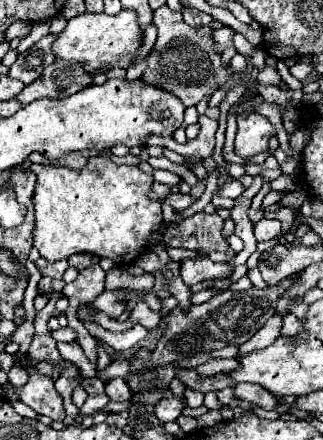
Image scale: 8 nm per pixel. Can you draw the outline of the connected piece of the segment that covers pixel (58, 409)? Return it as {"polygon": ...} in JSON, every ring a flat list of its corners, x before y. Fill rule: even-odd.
{"polygon":[[28,369,28,383,22,389,16,389,22,403,32,407,36,413,50,417,52,421,64,421,62,397,56,393,52,379,36,375,36,371]]}

